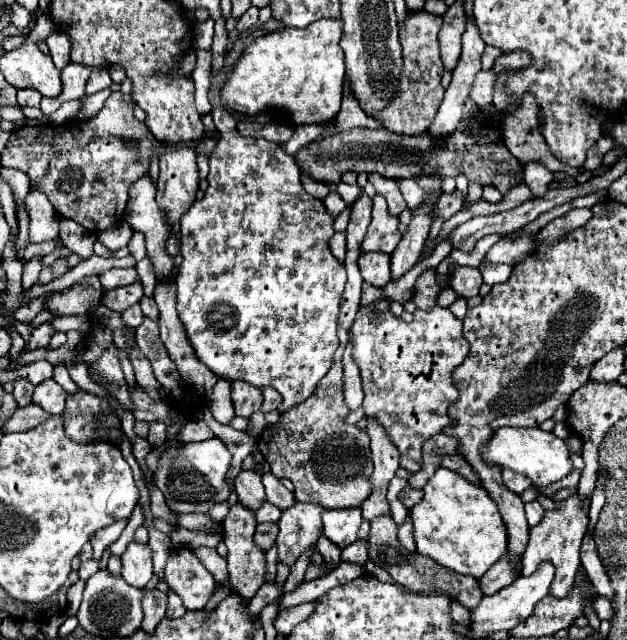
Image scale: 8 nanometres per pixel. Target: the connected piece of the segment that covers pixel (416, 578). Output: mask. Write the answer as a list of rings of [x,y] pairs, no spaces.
[[[373,518],[371,520],[371,534],[369,534],[369,558],[383,570],[389,572],[389,576],[413,590],[413,592],[425,592],[425,590],[441,590],[453,596],[455,602],[459,602],[461,606],[473,610],[481,600],[483,600],[483,592],[479,590],[479,580],[477,578],[467,578],[463,574],[455,574],[453,570],[447,570],[445,566],[439,566],[437,562],[431,562],[431,558],[419,554],[419,552],[409,552],[397,538],[397,530],[395,530],[395,522],[391,518]]]

